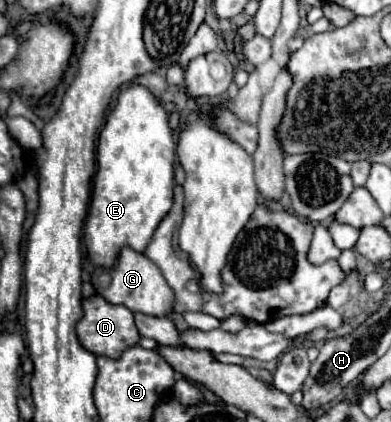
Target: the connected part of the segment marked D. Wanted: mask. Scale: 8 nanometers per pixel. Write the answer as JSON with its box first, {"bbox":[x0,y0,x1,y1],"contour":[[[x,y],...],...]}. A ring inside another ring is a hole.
{"bbox":[77,295,141,359],"contour":[[[95,295],[89,301],[83,301],[83,309],[85,309],[85,315],[79,321],[77,337],[87,351],[91,351],[95,355],[105,355],[105,357],[117,359],[117,357],[121,357],[121,353],[125,349],[135,347],[139,343],[141,335],[137,333],[133,313],[125,305],[111,305],[101,295]]]}

